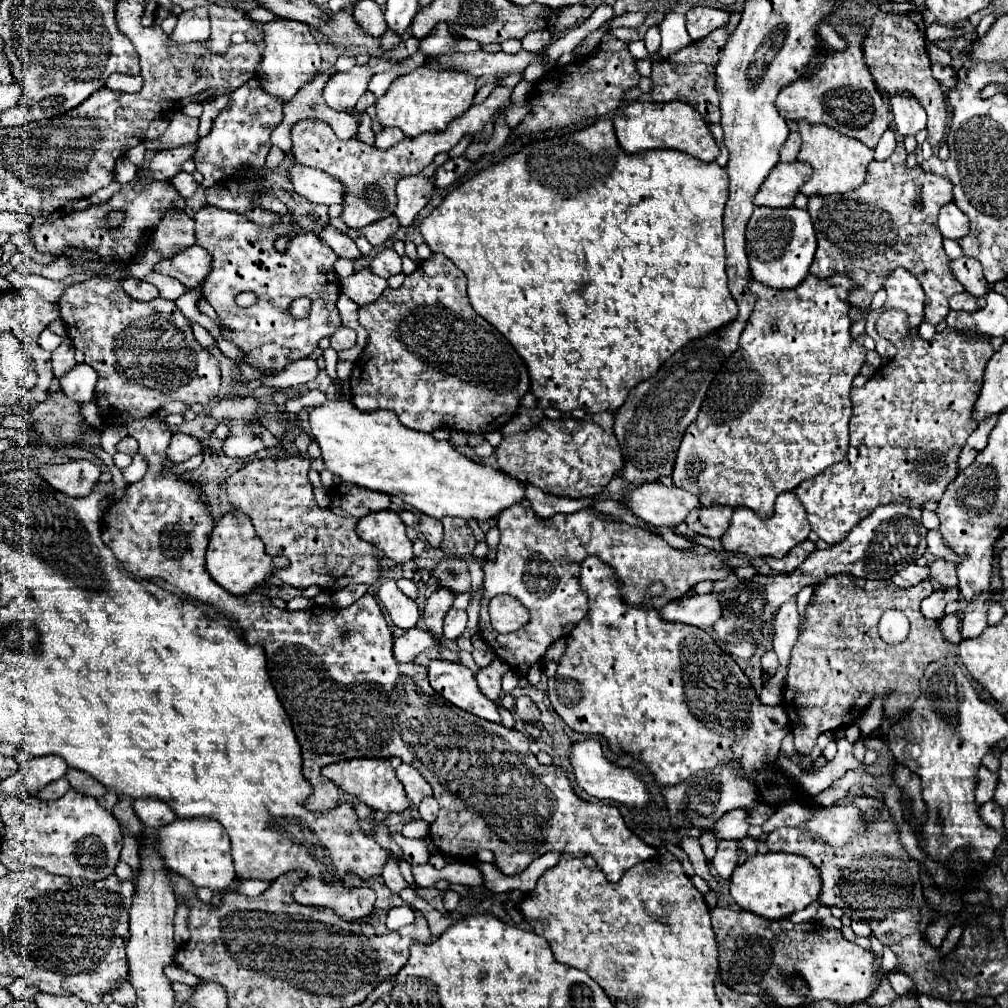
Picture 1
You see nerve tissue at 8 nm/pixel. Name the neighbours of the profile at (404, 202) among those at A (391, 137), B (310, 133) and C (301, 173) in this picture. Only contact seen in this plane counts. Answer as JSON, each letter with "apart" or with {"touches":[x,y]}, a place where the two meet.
{"A":"apart","B":{"touches":[395,190]},"C":"apart"}

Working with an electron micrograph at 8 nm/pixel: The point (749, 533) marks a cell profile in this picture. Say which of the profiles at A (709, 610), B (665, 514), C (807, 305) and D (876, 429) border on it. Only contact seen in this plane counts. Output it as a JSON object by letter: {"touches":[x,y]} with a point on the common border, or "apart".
{"A":"apart","B":"apart","C":{"touches":[774,506]},"D":{"touches":[804,508]}}

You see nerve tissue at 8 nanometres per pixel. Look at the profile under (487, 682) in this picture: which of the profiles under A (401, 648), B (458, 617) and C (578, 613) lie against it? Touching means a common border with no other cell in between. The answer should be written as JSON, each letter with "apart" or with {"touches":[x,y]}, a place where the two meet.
{"A":"apart","B":"apart","C":{"touches":[503,661]}}

